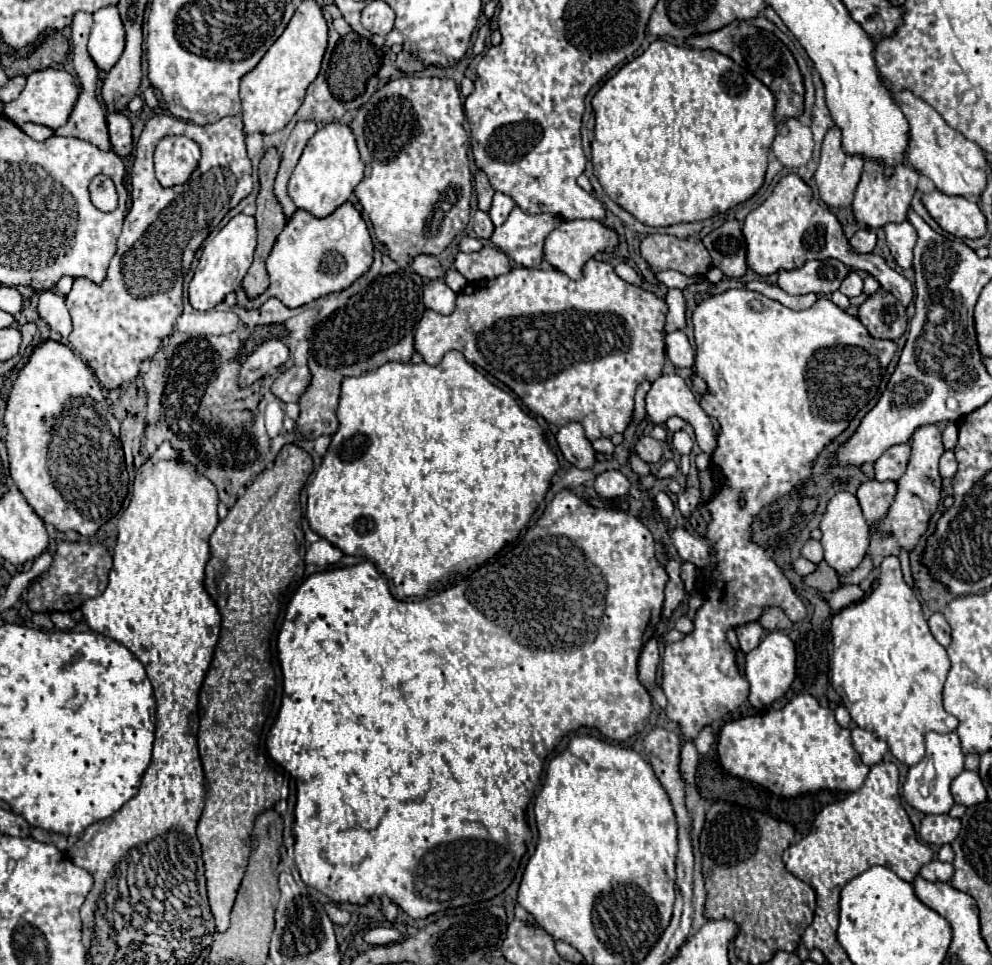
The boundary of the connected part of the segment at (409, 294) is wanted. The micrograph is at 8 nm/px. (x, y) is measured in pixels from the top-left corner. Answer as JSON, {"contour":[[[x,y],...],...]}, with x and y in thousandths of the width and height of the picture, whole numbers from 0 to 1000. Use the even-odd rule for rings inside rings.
{"contour":[[[413,277],[401,279],[393,285],[381,285],[371,299],[353,308],[349,318],[321,335],[321,345],[315,345],[313,351],[310,370],[315,395],[300,416],[302,432],[298,434],[298,447],[306,455],[317,457],[319,453],[339,449],[341,434],[337,426],[347,391],[361,391],[391,374],[413,374],[417,366],[417,341],[429,320],[425,314],[425,297],[425,287],[415,283]]]}

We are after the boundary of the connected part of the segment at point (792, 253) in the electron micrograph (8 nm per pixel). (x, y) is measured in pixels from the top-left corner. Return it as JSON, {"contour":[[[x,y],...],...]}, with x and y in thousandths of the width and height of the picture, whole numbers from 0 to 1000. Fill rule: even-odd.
{"contour":[[[794,179],[792,183],[788,183],[782,190],[778,202],[764,217],[754,221],[748,241],[754,252],[754,277],[760,279],[764,285],[772,287],[784,283],[784,279],[804,279],[817,268],[841,266],[861,281],[867,279],[877,283],[893,302],[905,308],[911,316],[921,310],[919,293],[905,281],[897,279],[889,266],[883,266],[879,262],[861,262],[857,258],[857,252],[843,223],[819,204],[819,196],[802,179]]]}

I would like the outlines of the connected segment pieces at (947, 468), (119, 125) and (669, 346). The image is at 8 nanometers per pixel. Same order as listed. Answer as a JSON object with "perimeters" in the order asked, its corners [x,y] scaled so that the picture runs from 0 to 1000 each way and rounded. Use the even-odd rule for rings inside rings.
{"perimeters":[[[[952,467],[950,476],[948,476],[948,492],[950,494],[960,494],[964,490],[964,474],[962,467]]],[[[109,115],[107,119],[113,156],[121,163],[133,159],[133,127],[123,115]]],[[[679,343],[671,347],[671,368],[679,376],[679,380],[698,380],[700,360],[696,358],[690,343]]]]}

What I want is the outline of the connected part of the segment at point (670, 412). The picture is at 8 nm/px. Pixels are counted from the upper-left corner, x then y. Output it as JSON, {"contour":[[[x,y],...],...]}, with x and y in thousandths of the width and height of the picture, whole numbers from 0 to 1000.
{"contour":[[[677,387],[677,389],[665,389],[653,409],[651,409],[651,430],[657,434],[657,438],[661,440],[669,440],[675,432],[685,432],[690,436],[694,436],[698,442],[700,442],[700,448],[702,455],[704,455],[704,461],[706,465],[712,469],[712,472],[718,472],[720,465],[722,465],[722,447],[720,447],[720,440],[718,440],[718,434],[710,428],[710,424],[706,422],[706,418],[702,416],[698,403],[692,399],[692,395]]]}

